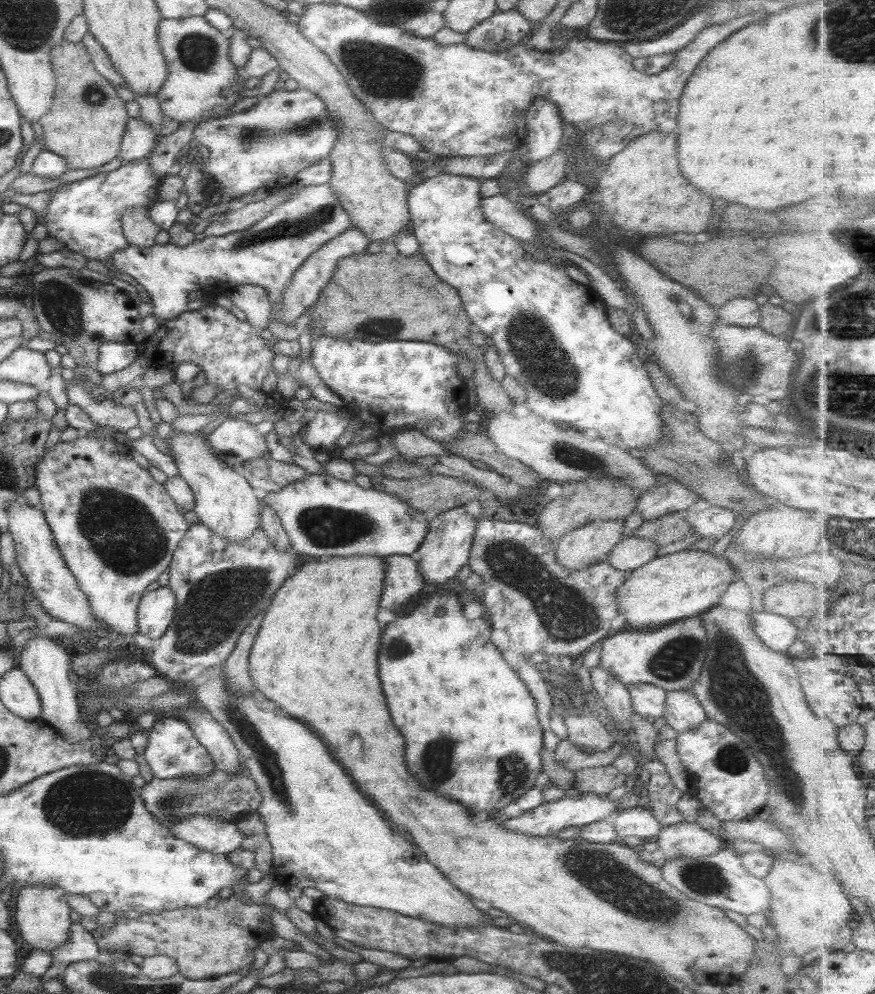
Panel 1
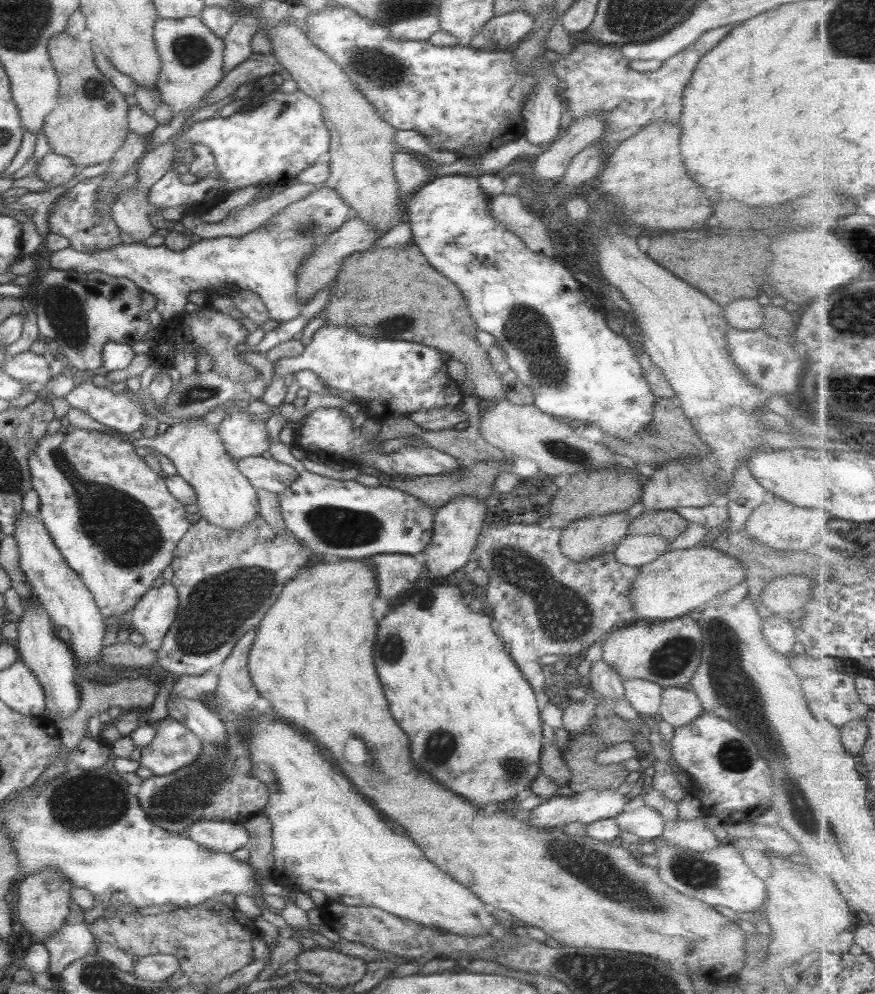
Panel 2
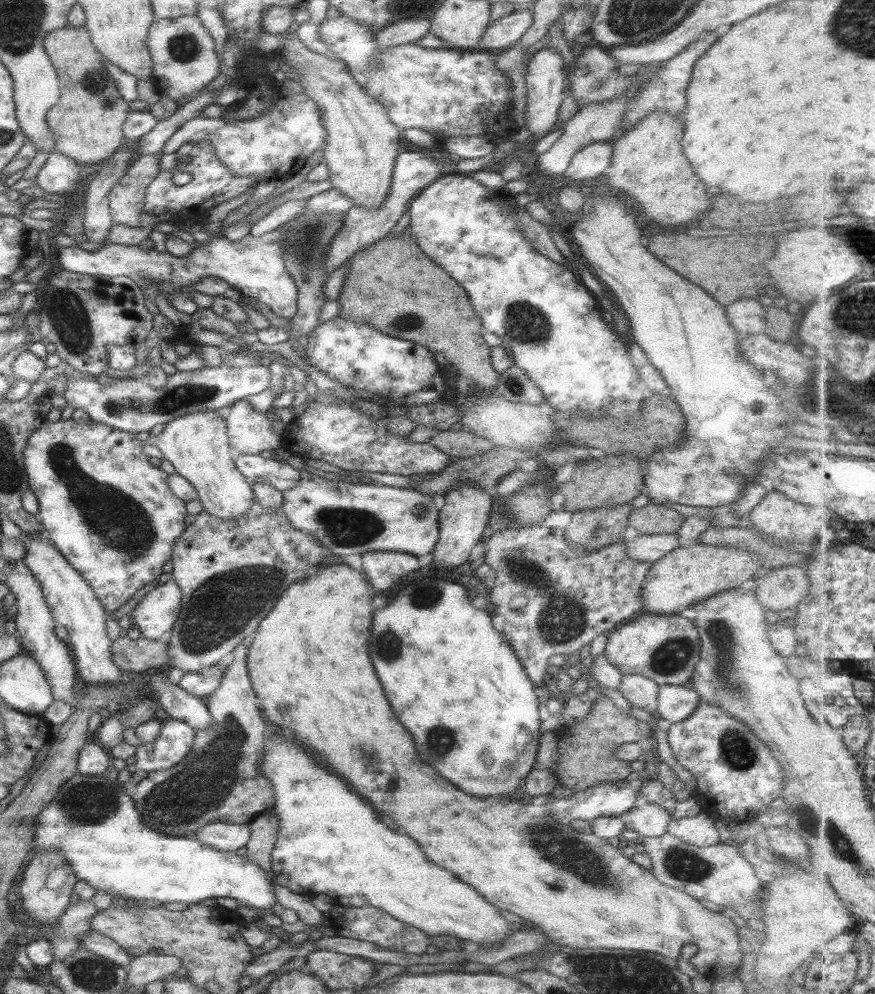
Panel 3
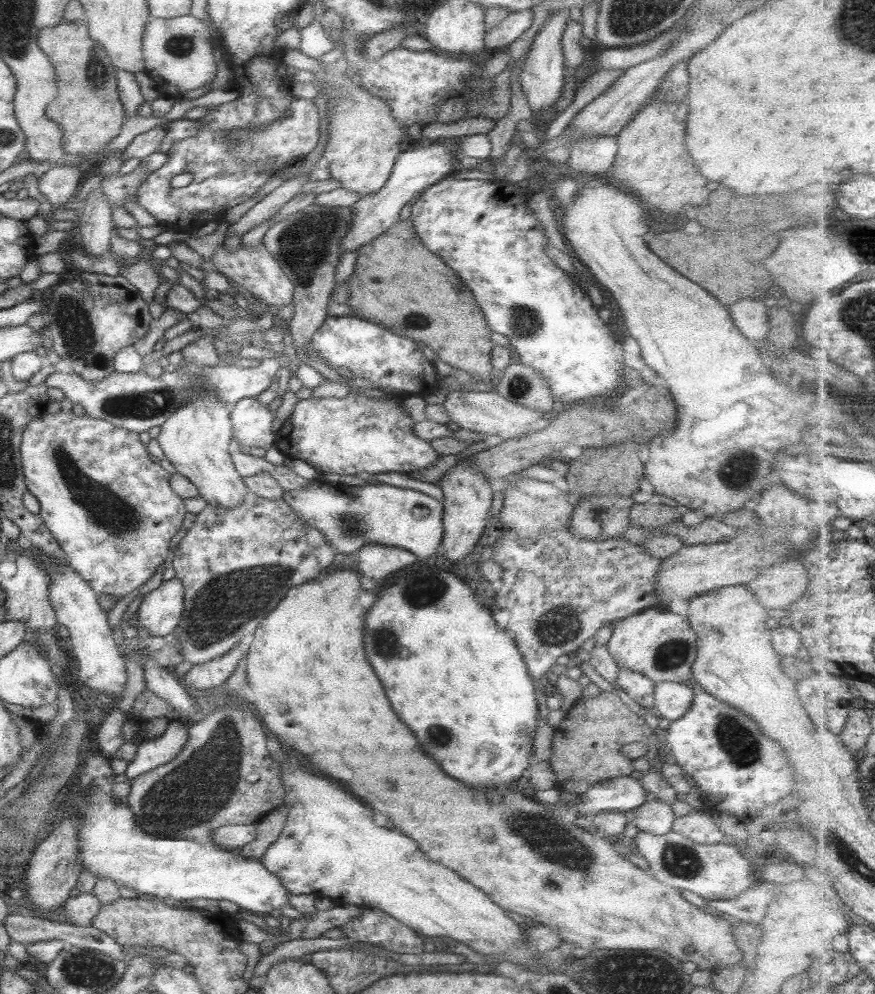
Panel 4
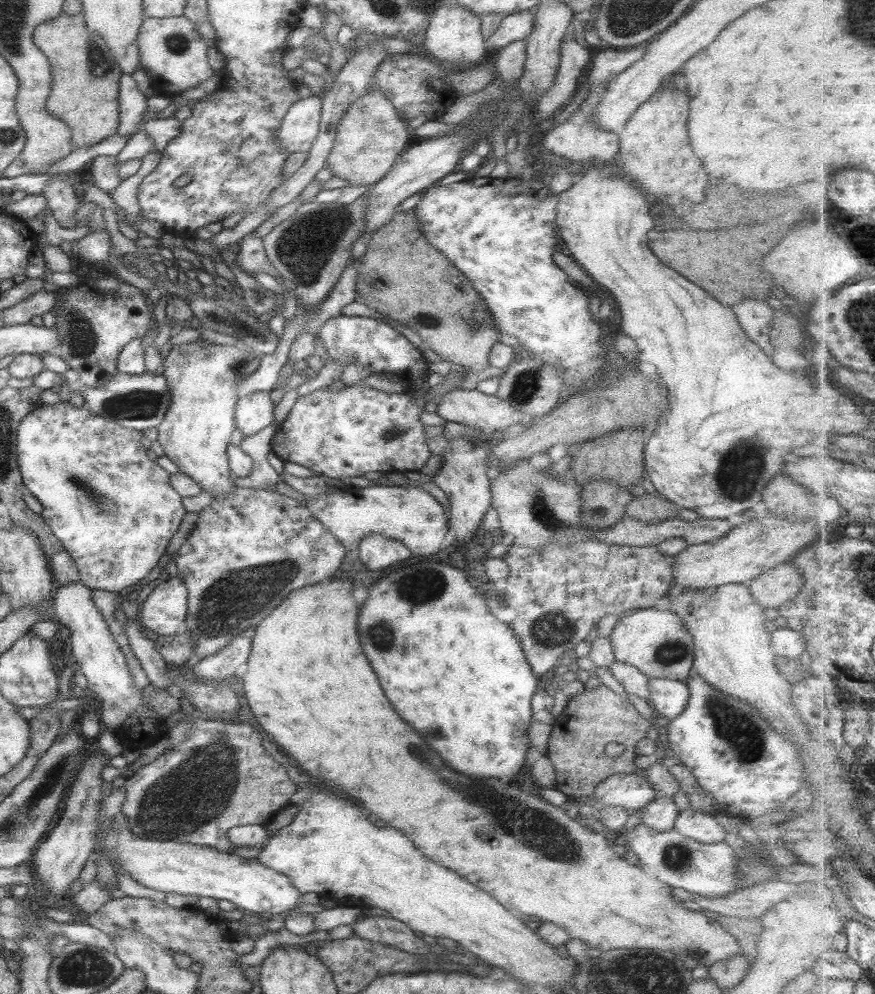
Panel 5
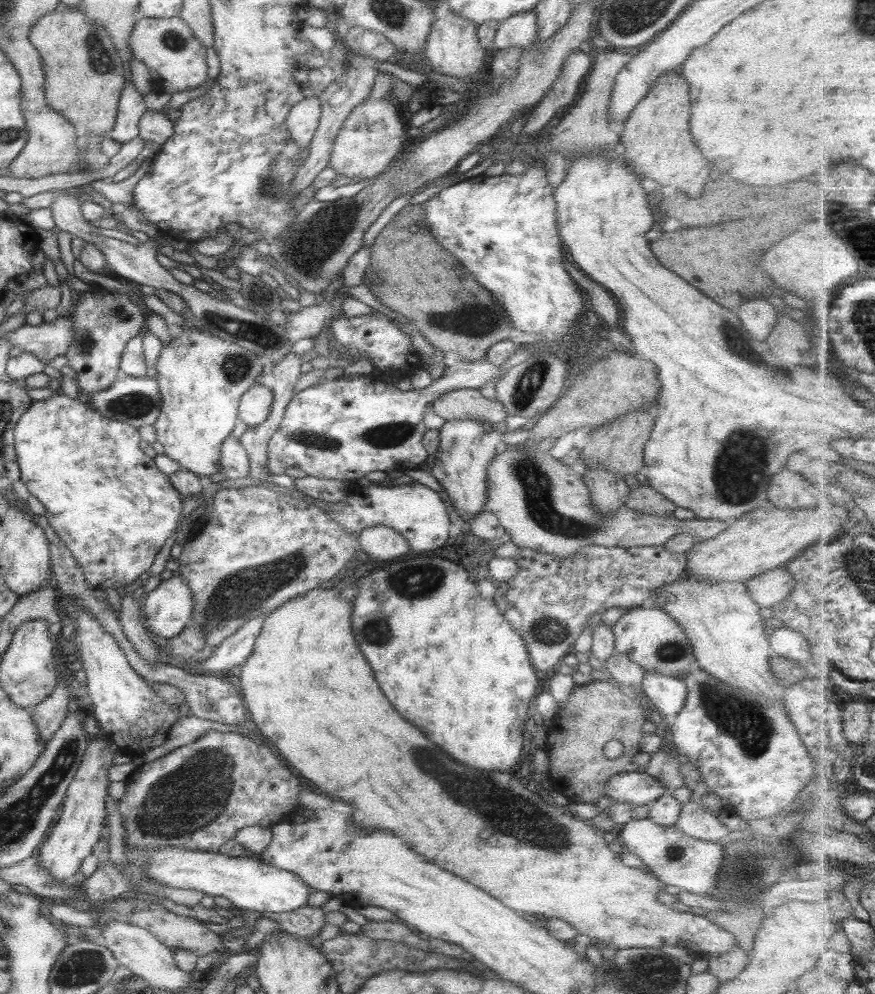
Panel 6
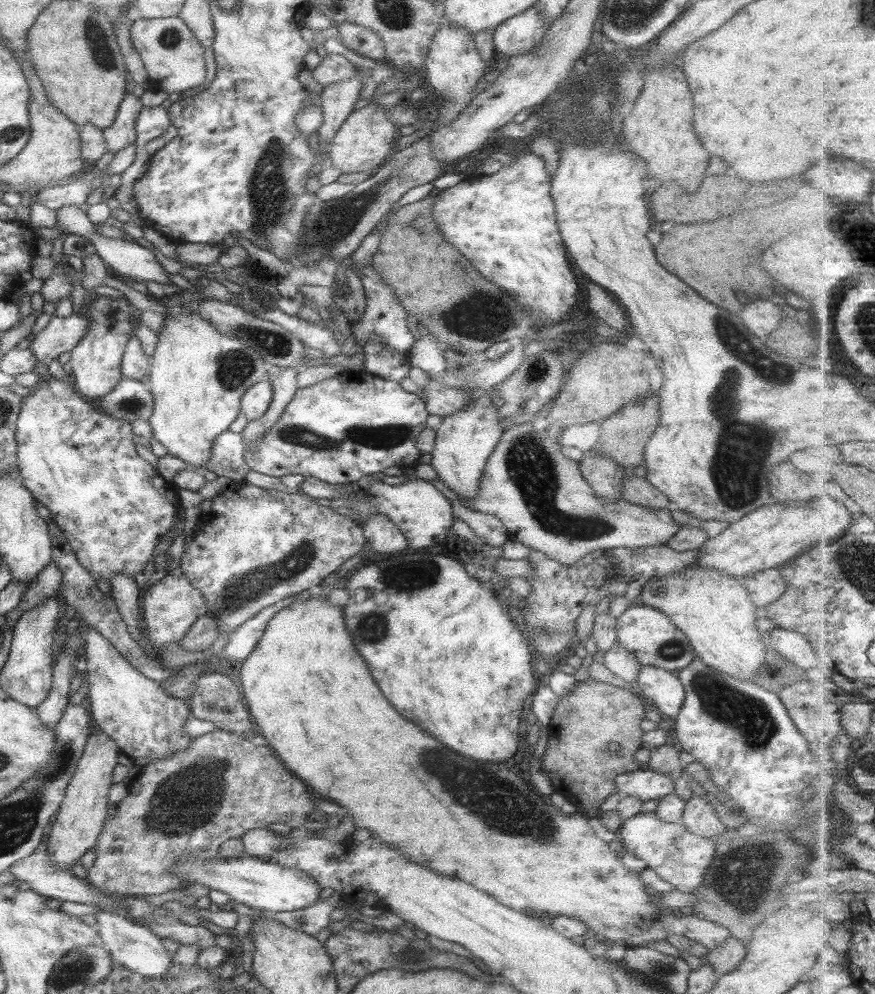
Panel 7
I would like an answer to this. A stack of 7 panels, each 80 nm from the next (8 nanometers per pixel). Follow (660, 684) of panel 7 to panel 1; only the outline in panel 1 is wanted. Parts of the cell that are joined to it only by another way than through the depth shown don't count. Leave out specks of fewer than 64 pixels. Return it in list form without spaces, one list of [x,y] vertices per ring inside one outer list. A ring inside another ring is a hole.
[[[681,690],[666,693],[662,718],[660,723],[669,726],[676,733],[685,733],[695,729],[707,719],[693,694]]]

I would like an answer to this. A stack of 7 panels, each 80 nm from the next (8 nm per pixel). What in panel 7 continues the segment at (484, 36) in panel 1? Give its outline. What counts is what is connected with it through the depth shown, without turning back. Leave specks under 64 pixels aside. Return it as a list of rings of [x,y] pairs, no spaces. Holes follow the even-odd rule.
[[[534,6],[499,24],[491,37],[494,51],[509,57],[523,54],[541,40],[547,27]]]

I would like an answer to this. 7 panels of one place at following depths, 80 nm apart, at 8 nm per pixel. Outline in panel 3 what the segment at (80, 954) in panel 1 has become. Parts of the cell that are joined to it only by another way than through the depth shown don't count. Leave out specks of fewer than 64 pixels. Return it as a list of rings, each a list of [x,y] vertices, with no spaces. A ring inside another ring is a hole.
[[[79,900],[67,905],[56,922],[55,934],[48,940],[53,961],[63,961],[79,950],[79,939],[89,933],[91,917],[96,912],[90,900]]]

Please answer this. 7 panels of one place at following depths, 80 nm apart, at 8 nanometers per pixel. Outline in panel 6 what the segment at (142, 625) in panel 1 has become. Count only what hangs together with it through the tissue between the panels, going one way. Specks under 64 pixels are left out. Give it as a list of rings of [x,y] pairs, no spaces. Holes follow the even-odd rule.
[[[177,575],[163,580],[147,593],[141,606],[143,624],[161,638],[176,637],[190,622],[192,594],[187,584]]]

